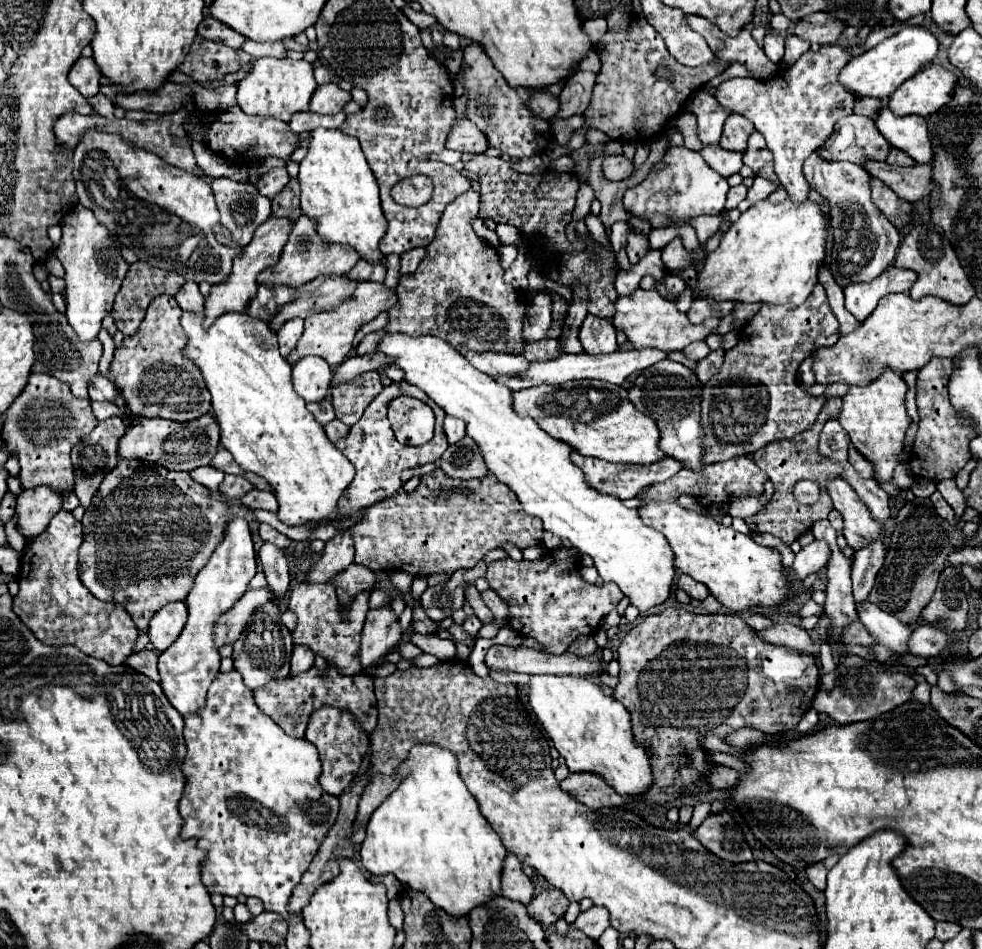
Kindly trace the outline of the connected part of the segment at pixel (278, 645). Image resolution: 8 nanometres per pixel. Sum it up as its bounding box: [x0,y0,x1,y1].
[233,603,293,689]

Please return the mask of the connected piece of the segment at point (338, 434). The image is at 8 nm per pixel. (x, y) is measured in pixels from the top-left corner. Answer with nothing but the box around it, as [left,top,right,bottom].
[325,419,349,441]

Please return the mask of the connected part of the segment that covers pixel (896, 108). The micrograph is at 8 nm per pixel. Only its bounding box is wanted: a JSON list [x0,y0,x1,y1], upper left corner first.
[891,65,957,115]

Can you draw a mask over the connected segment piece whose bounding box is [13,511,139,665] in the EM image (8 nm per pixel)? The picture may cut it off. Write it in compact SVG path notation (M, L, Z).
M69 511L53 515L45 533L31 539L21 555L21 571L17 575L19 593L13 601L13 611L41 643L53 647L71 643L85 655L101 659L109 665L121 665L133 653L139 631L121 605L99 601L79 581L77 551L81 541L81 523Z

